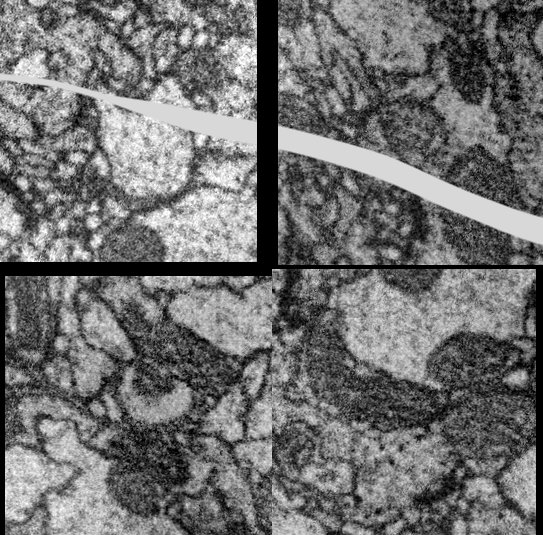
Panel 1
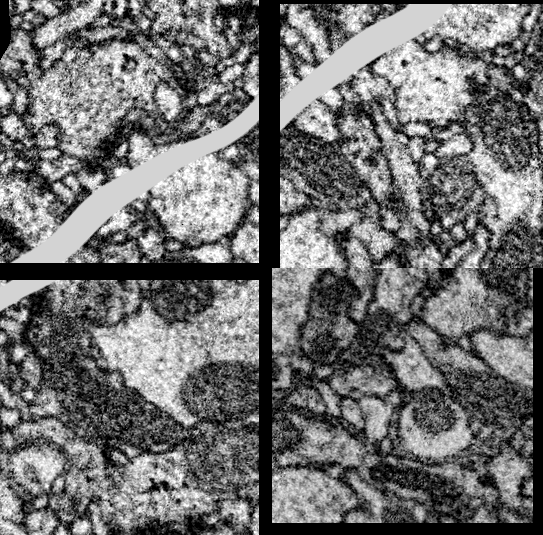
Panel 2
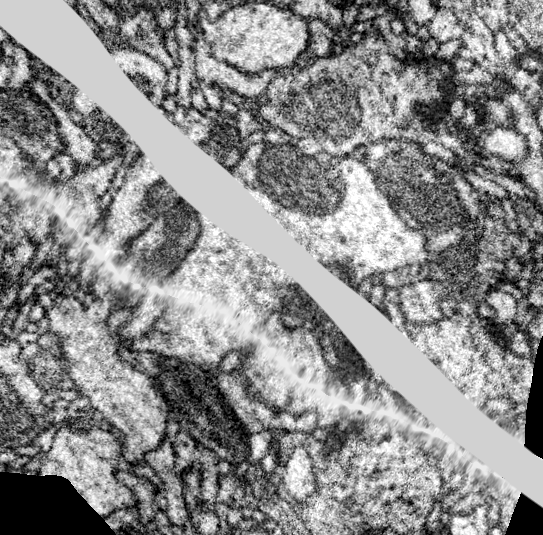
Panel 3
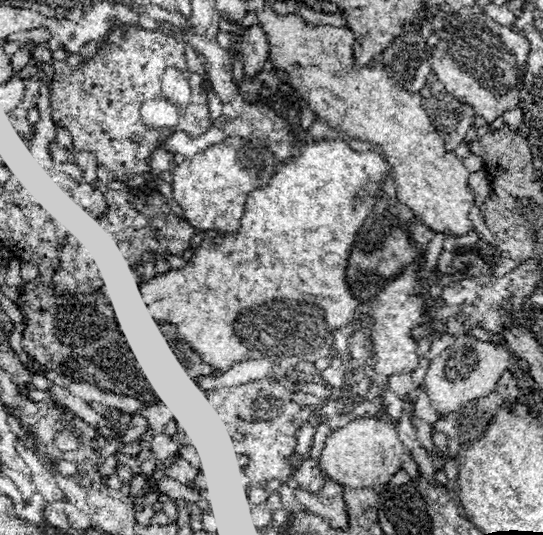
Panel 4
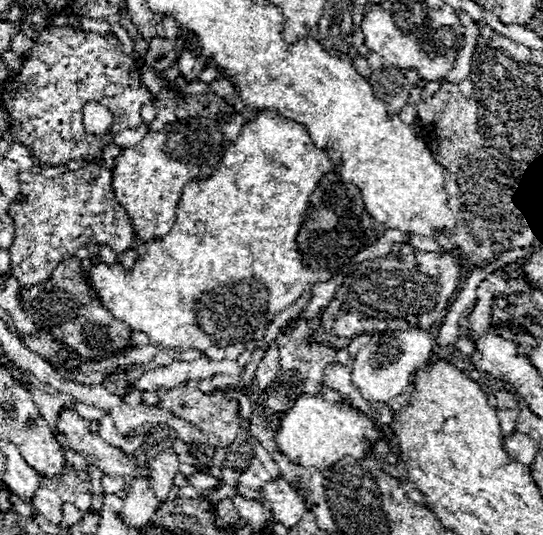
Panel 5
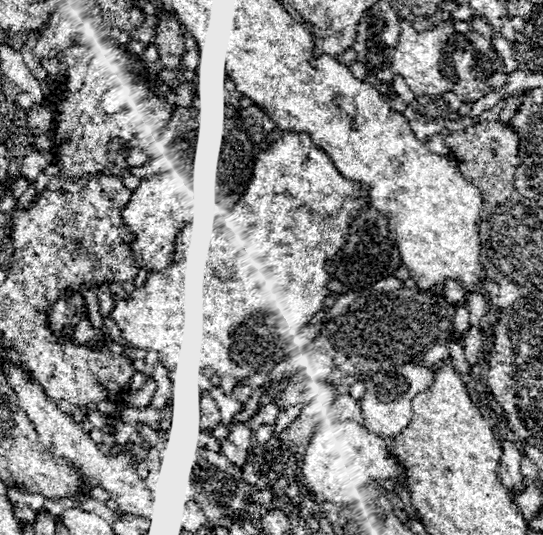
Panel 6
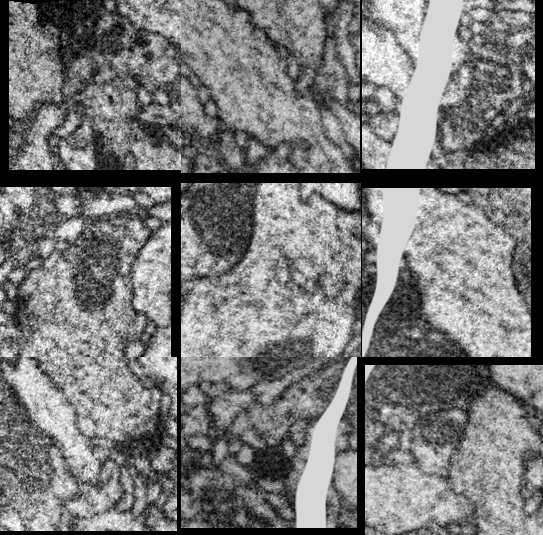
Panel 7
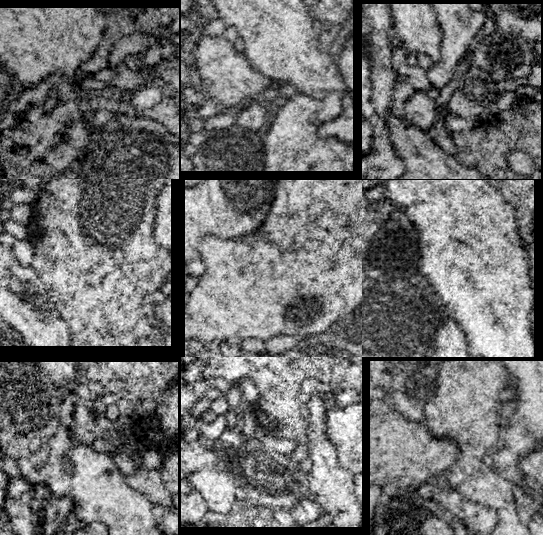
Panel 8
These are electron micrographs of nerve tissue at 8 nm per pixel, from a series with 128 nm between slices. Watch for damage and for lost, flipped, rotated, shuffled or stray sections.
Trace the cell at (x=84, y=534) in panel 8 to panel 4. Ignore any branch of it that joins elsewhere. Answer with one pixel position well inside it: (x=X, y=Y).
(x=77, y=519)

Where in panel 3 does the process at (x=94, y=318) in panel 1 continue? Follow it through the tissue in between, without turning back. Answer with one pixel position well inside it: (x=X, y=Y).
(x=82, y=149)

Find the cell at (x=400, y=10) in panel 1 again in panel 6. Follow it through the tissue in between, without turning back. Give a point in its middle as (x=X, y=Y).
(x=335, y=0)

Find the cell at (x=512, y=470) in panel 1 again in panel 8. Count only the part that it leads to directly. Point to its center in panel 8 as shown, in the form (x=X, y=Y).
(x=384, y=450)

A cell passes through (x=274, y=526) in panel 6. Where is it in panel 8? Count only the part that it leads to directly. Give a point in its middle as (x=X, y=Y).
(x=305, y=514)

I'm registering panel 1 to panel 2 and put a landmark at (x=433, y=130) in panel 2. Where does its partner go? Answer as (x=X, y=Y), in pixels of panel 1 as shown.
(x=386, y=67)

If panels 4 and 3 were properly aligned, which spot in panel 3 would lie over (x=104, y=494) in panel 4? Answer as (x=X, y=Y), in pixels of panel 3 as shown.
(x=481, y=79)

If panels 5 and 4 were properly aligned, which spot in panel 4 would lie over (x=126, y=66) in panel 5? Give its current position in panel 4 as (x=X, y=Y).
(x=192, y=82)

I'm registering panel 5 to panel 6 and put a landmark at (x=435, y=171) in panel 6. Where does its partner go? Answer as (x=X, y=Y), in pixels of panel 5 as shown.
(x=406, y=138)

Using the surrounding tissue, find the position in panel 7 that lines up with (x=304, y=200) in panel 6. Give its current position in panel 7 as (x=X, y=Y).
(x=308, y=240)

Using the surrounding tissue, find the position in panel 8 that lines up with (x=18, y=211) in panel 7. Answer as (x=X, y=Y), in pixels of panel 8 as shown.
(x=43, y=143)

